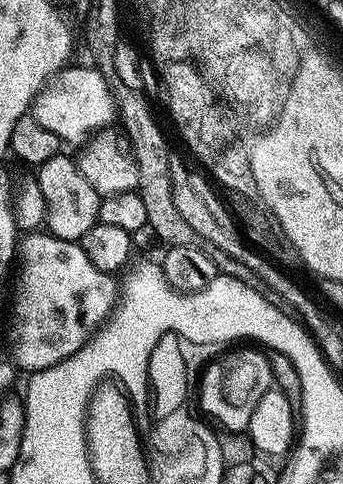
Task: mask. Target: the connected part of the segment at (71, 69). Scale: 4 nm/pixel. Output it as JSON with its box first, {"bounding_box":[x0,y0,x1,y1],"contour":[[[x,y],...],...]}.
{"bounding_box":[31,64,115,144],"contour":[[[89,64],[73,65],[66,65],[49,78],[33,95],[31,107],[32,117],[37,118],[43,128],[55,132],[65,144],[83,142],[90,134],[106,129],[115,118],[115,99],[105,75]]]}

